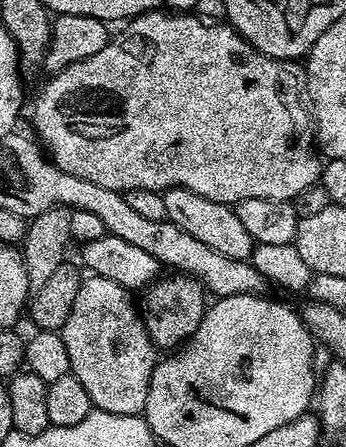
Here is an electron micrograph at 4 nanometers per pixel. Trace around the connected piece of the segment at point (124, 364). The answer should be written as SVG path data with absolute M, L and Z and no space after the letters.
M86 277L75 295L71 316L59 332L67 344L71 373L87 388L94 407L112 414L140 415L144 411L153 367L159 361L158 347L149 339L142 311L133 298L115 280Z

